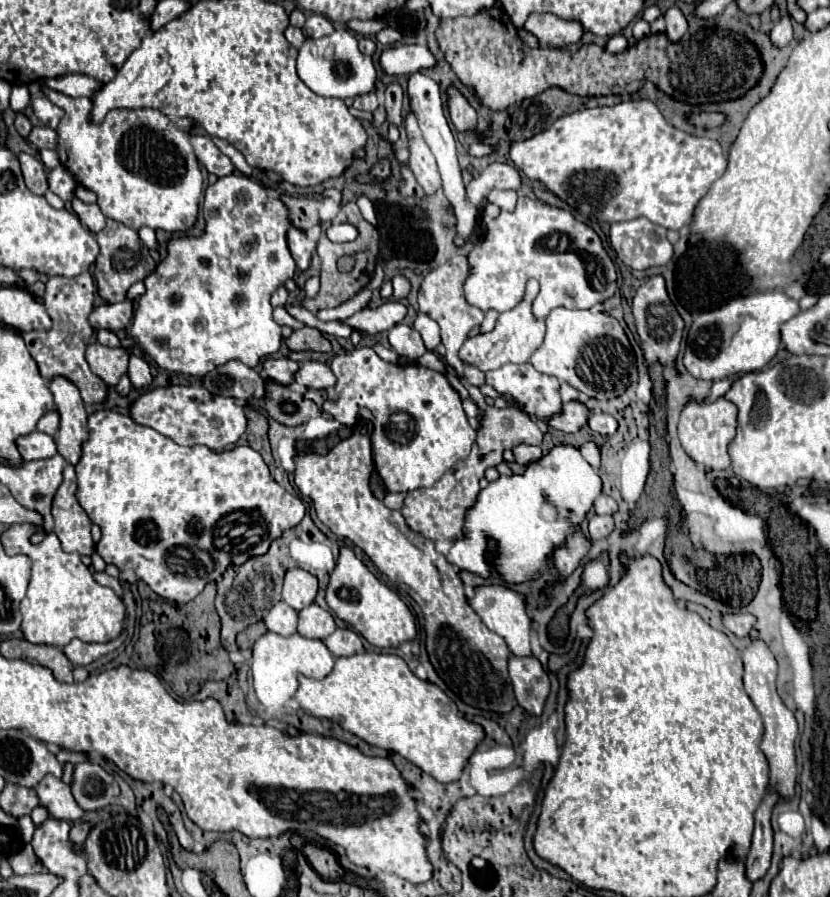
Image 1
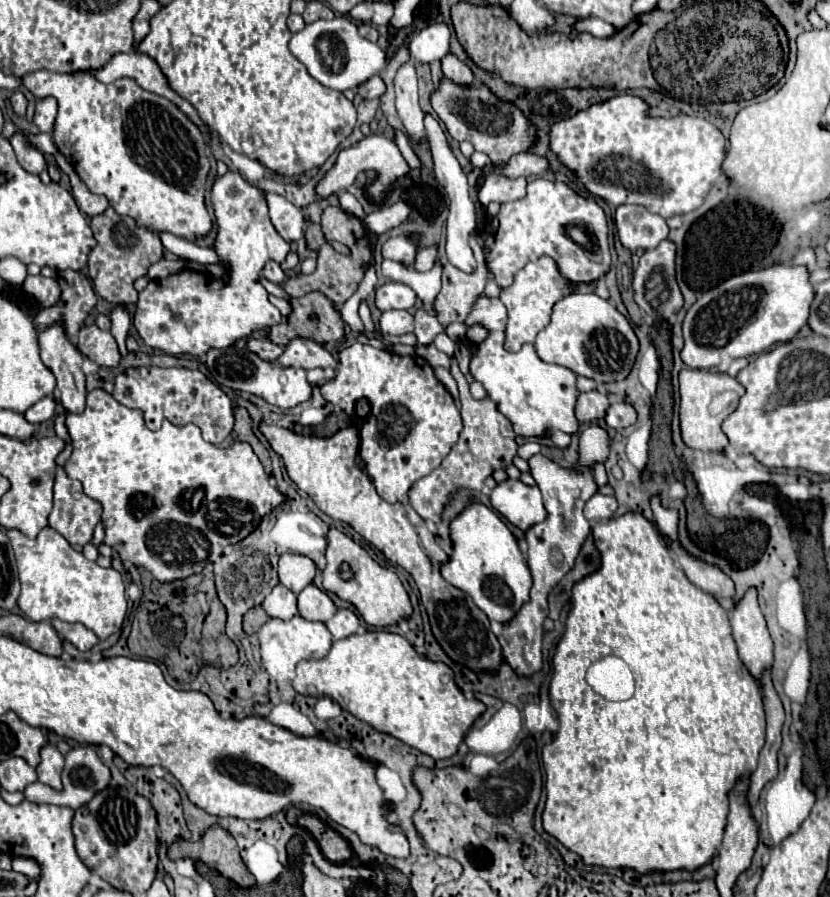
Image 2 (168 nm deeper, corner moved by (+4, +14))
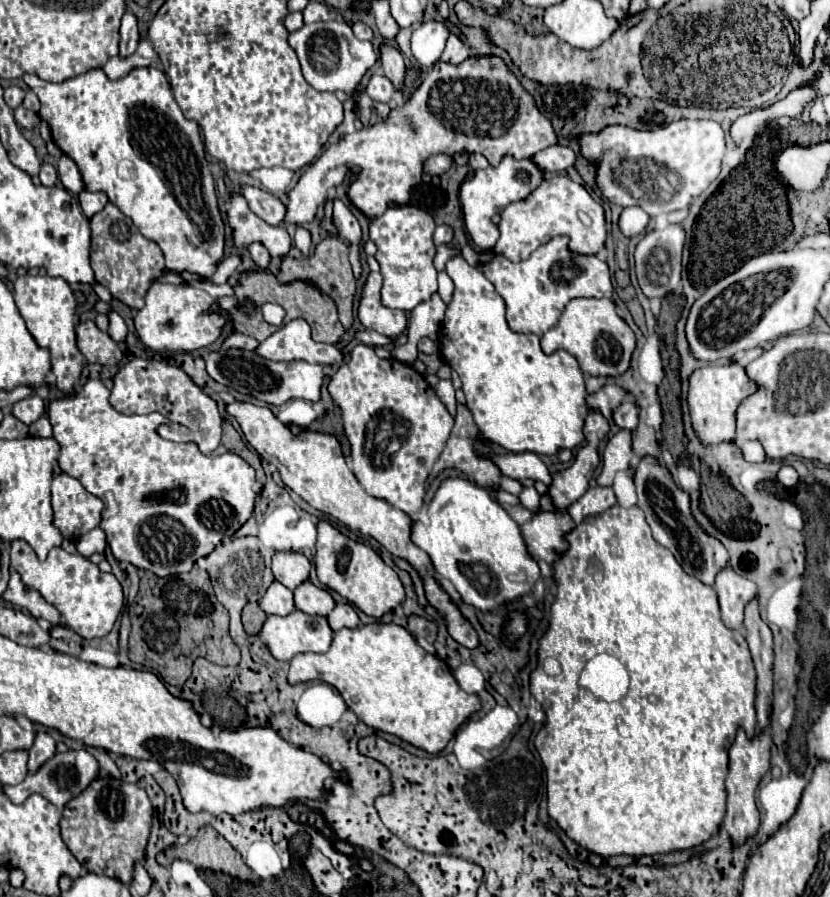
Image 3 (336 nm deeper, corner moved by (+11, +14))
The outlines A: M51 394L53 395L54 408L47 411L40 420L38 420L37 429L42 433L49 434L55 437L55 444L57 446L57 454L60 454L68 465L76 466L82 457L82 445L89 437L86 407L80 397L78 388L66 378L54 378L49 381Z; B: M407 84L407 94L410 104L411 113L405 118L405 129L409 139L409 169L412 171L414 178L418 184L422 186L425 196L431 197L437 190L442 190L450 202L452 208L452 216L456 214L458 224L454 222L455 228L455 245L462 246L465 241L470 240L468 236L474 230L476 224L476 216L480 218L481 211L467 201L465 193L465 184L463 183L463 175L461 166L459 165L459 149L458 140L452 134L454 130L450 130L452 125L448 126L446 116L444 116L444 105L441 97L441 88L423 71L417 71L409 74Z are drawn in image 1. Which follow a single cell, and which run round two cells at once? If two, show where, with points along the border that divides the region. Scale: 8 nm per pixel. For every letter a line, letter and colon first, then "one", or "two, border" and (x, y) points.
A: two, border (55, 409), (59, 415), (59, 426), (55, 436)
B: two, border (411, 113), (416, 118), (421, 135), (434, 158), (438, 176), (441, 180), (441, 189)

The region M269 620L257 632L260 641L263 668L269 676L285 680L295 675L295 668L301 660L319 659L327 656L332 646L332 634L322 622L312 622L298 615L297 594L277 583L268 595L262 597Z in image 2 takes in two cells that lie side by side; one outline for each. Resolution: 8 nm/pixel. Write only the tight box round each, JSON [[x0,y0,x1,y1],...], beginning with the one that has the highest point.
[[261,583,298,620],[257,615,332,680]]

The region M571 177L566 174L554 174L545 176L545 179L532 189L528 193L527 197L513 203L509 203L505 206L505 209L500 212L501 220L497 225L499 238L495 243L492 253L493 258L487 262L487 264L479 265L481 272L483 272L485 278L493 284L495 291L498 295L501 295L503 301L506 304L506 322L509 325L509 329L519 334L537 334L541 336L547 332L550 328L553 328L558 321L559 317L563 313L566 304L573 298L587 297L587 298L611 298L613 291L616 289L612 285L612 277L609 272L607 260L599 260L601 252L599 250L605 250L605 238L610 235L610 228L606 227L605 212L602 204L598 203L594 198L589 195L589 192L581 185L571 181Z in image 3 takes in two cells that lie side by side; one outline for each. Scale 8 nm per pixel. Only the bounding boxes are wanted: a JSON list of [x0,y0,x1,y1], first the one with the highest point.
[[492,174,610,262],[479,236,616,336]]

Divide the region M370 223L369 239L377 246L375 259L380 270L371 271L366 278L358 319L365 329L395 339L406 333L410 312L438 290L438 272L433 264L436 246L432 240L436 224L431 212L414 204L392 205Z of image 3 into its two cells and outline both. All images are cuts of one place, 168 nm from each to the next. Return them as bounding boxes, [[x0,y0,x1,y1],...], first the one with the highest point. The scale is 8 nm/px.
[[369,204,438,314],[358,271,409,339]]

